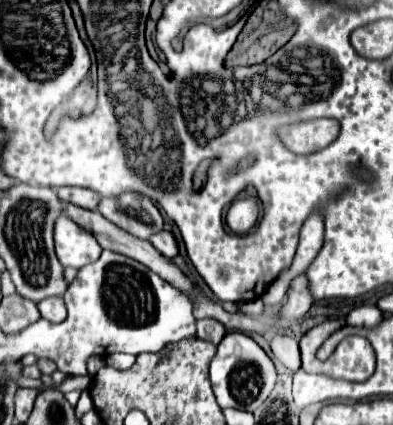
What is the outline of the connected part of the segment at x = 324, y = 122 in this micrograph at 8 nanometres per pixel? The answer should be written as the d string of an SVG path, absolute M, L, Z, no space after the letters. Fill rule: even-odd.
M314 119L280 129L284 145L296 155L310 155L328 147L340 133L336 119Z

